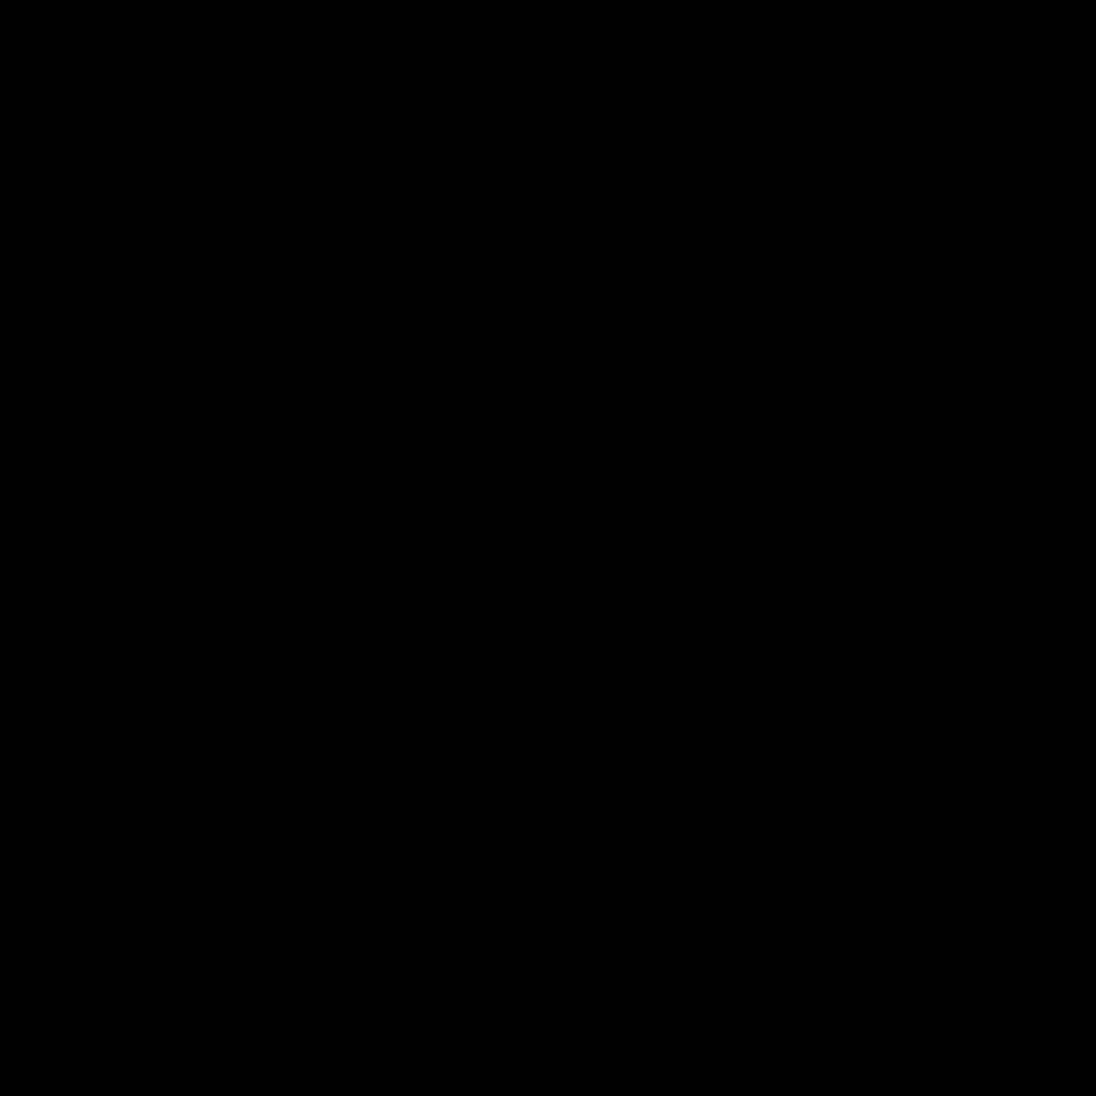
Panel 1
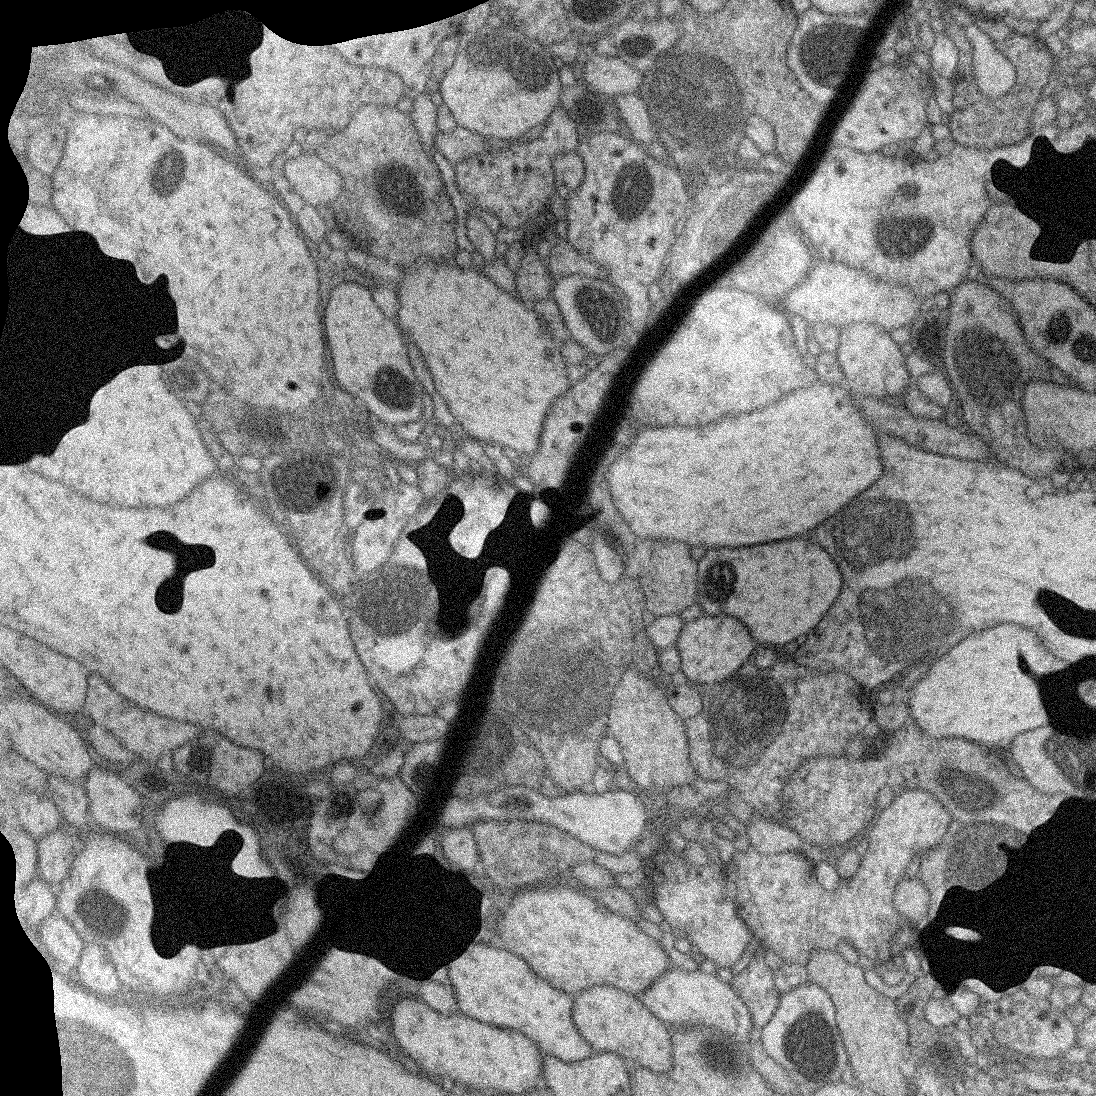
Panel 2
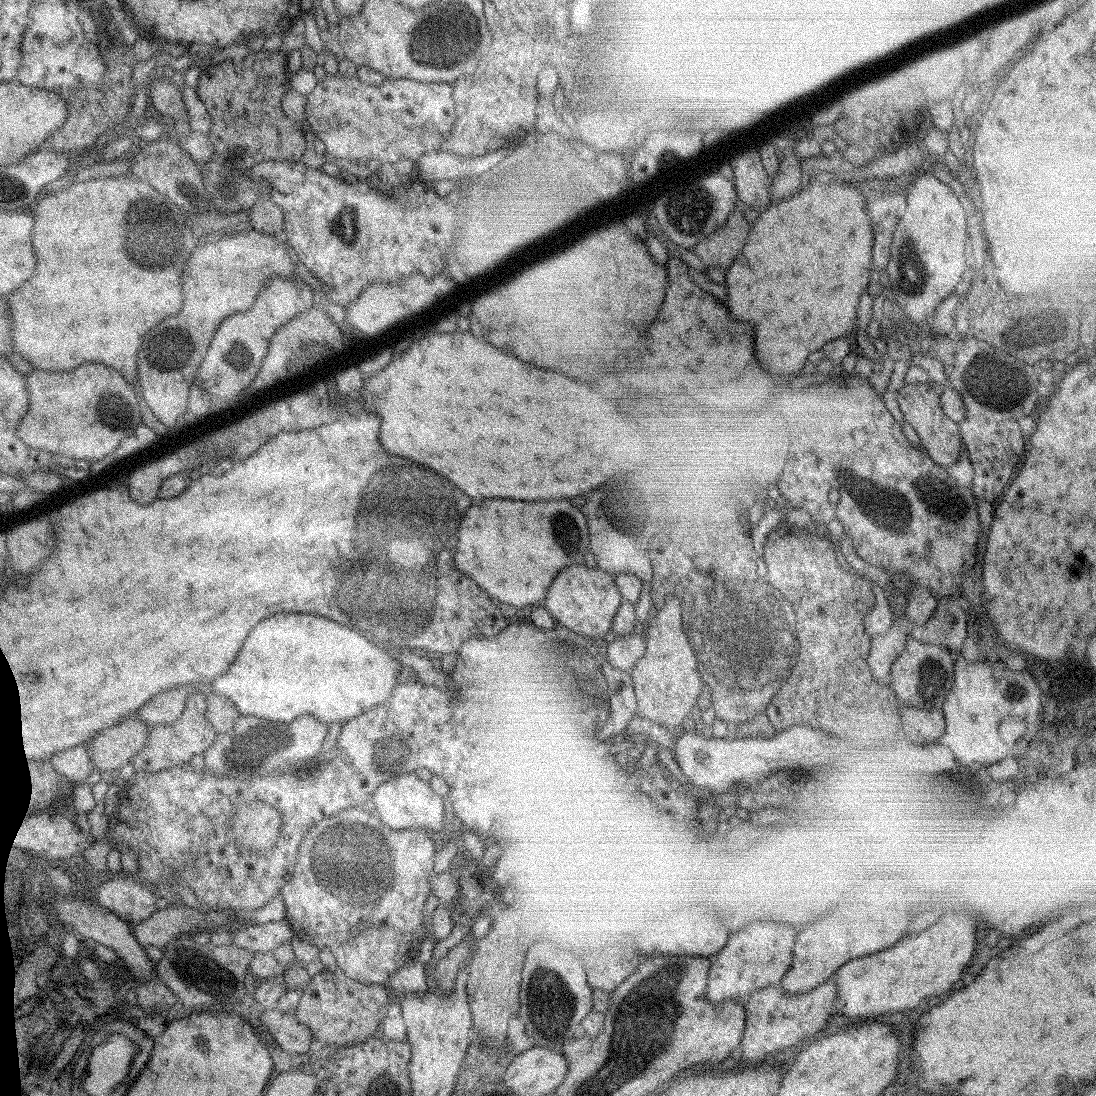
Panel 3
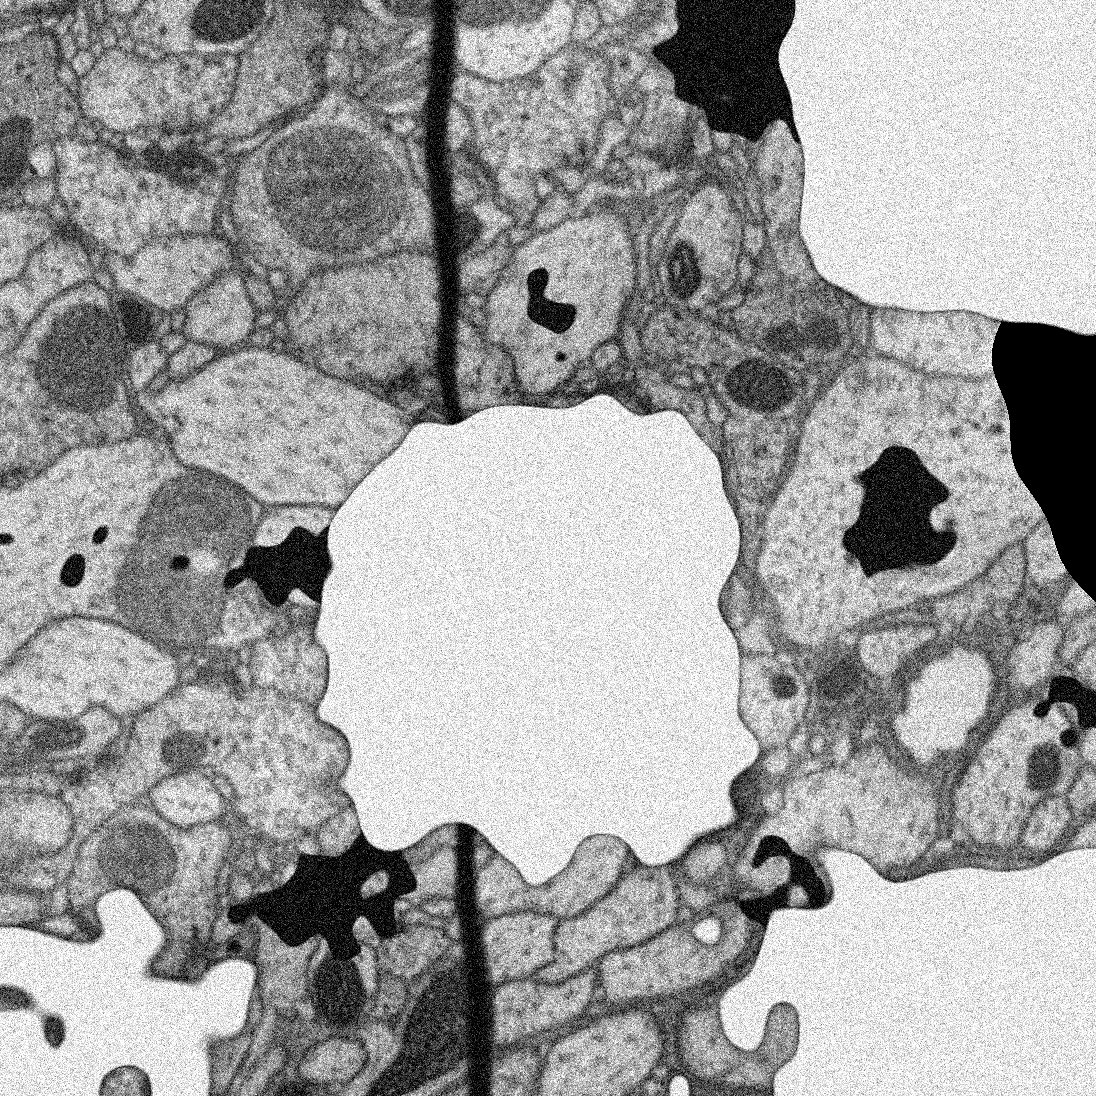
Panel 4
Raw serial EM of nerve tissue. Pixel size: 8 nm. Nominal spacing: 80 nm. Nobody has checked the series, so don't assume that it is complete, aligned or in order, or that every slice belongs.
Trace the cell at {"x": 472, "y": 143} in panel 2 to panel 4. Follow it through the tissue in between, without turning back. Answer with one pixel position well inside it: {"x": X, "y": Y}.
{"x": 628, "y": 64}

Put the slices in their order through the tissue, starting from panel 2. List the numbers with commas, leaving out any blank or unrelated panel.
2, 3, 4

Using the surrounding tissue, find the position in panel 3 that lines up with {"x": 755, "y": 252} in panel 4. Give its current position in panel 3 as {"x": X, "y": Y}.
{"x": 979, "y": 243}

